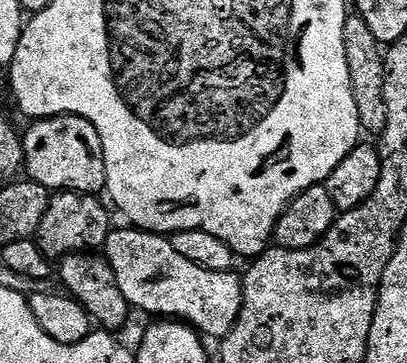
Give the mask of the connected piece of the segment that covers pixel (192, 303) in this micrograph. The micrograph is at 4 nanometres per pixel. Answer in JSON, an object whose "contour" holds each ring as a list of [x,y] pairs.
{"contour":[[[135,227],[127,228],[113,228],[102,253],[114,271],[114,279],[118,279],[118,291],[122,291],[129,306],[133,310],[153,313],[156,319],[187,323],[205,338],[224,338],[234,327],[242,307],[244,286],[241,278],[237,274],[235,277],[232,271],[206,271],[190,263],[190,259],[182,259],[167,236]]]}

